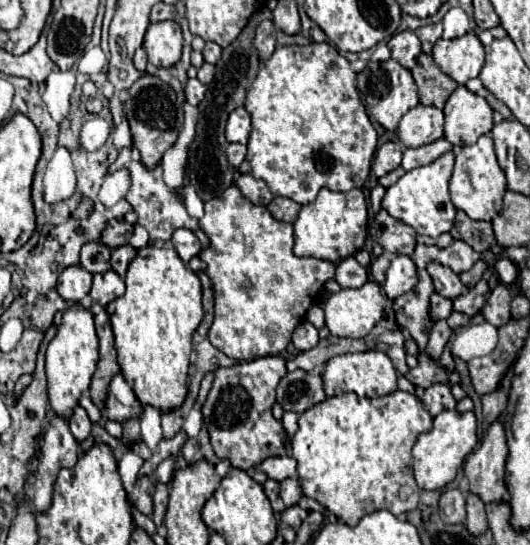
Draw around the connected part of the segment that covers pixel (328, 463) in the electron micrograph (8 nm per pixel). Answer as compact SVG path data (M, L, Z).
M405 391L373 399L343 393L313 405L299 417L299 429L291 437L289 451L297 461L297 479L303 495L319 501L351 527L367 513L379 509L387 509L393 515L417 509L421 489L413 477L411 449L417 435L427 433L431 425L433 417L425 411L423 403Z

